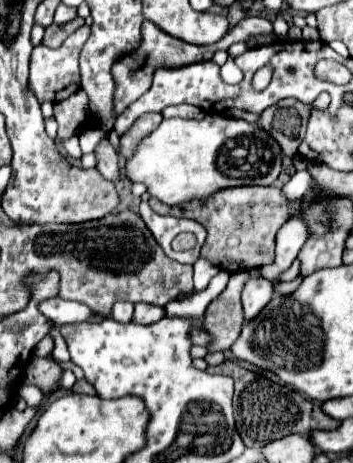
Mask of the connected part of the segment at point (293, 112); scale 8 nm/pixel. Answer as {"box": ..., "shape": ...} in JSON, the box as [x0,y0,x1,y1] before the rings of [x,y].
{"box":[257,93,331,157],"shape":[[[321,93],[313,105],[305,105],[297,99],[281,99],[279,103],[265,109],[257,121],[259,129],[265,129],[271,133],[283,155],[293,157],[297,153],[299,141],[305,137],[305,125],[309,121],[309,115],[313,109],[327,109],[331,97],[329,93]]]}

